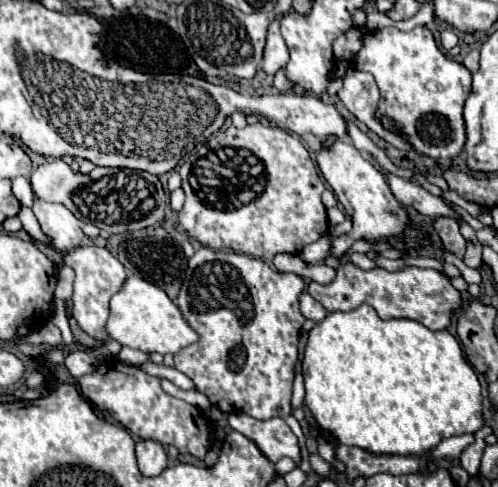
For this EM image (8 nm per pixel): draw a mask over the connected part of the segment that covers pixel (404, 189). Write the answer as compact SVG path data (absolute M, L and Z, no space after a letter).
M389 175L387 181L389 181L389 187L391 187L395 199L397 199L401 205L413 207L413 209L417 209L421 215L429 215L429 217L445 215L445 217L453 217L455 221L461 221L459 213L457 213L451 205L447 205L443 197L431 195L431 193L429 193L427 189L423 189L421 185L415 185L415 181L401 179L401 177L397 177L397 175Z

